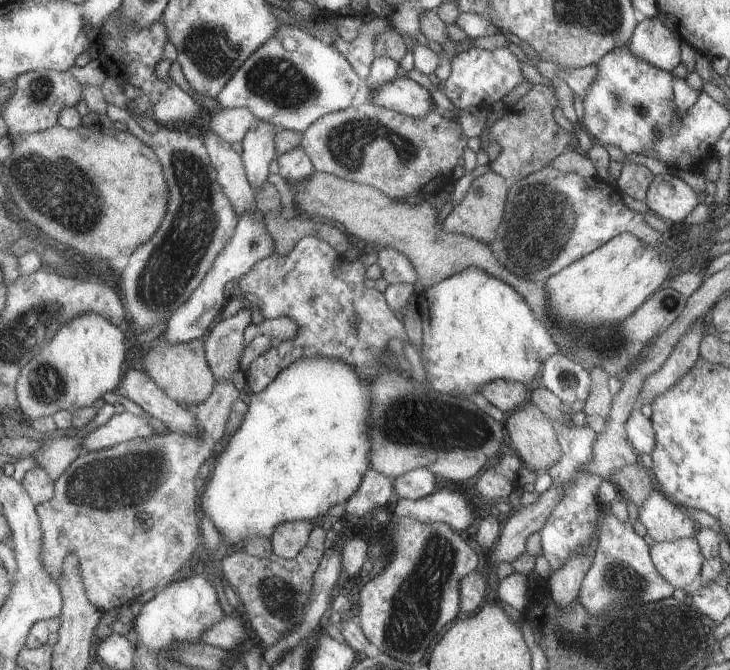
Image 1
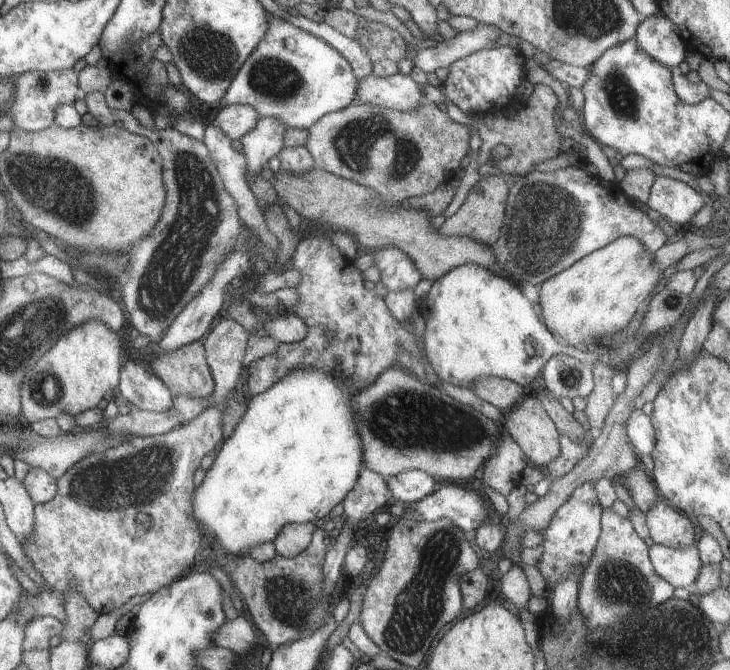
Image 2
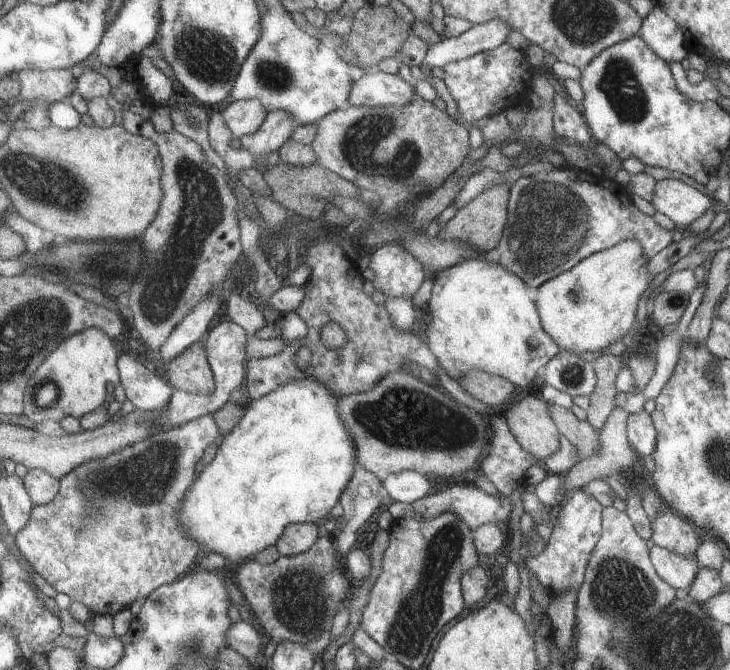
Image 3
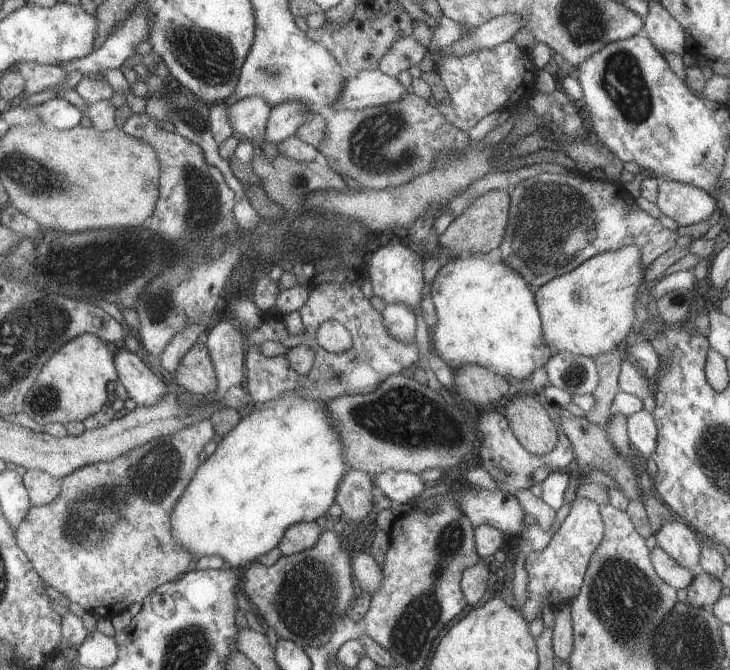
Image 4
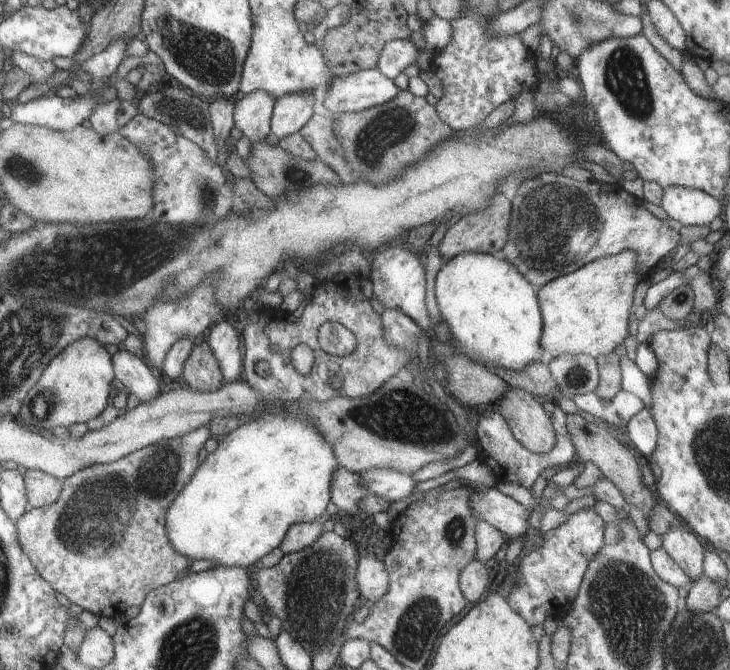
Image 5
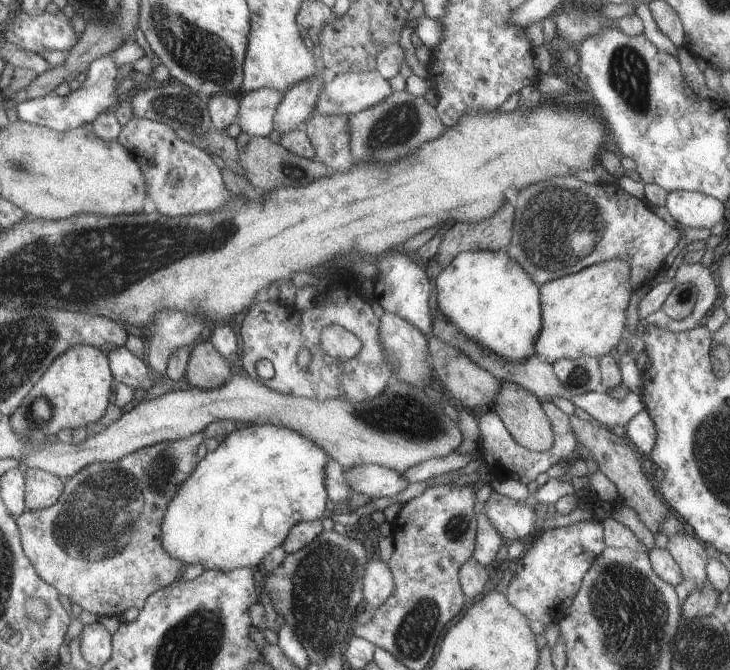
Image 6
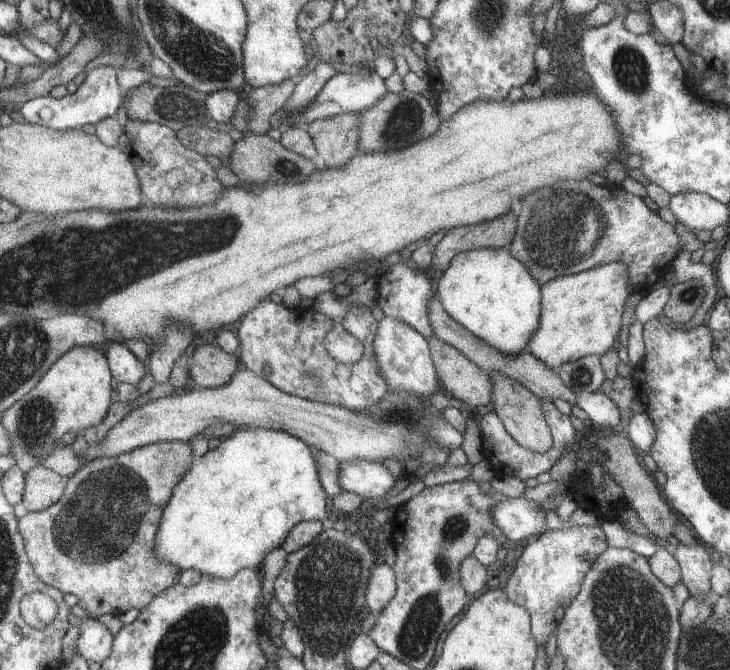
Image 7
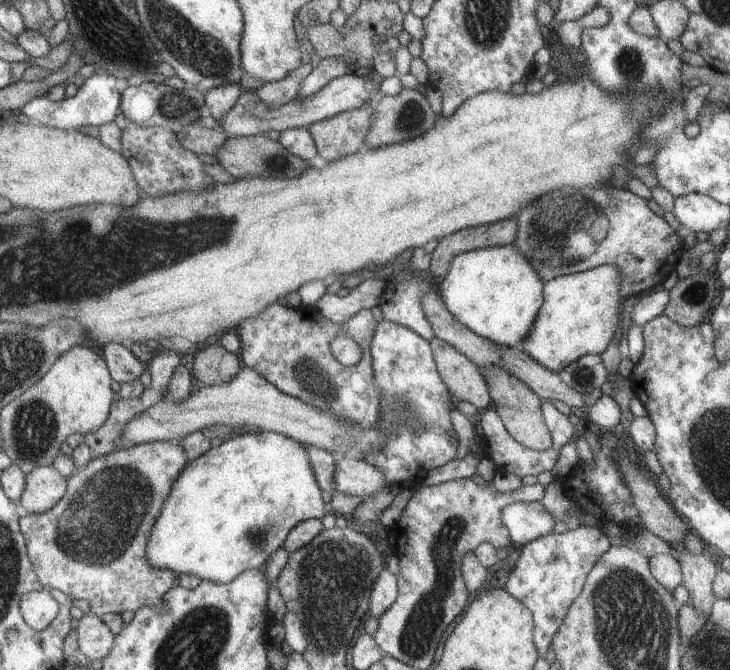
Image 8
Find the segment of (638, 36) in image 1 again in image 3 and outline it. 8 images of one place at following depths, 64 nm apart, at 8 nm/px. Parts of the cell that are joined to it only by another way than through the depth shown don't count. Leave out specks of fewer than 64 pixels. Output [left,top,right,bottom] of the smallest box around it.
[639,4,688,63]

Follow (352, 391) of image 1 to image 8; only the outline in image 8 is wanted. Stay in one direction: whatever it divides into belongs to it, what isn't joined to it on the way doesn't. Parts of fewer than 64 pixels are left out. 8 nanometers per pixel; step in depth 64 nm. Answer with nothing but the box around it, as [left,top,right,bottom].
[145,429,326,584]

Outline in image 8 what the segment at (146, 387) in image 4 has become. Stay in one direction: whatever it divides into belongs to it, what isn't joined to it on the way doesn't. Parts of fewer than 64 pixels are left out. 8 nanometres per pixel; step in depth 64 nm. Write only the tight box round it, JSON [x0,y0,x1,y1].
[100,343,146,385]

